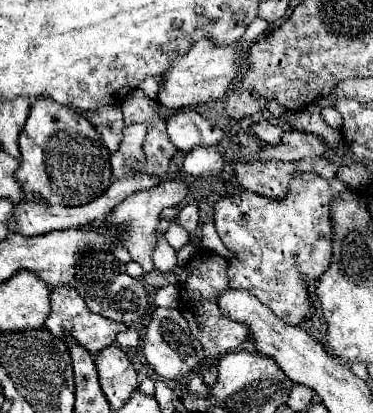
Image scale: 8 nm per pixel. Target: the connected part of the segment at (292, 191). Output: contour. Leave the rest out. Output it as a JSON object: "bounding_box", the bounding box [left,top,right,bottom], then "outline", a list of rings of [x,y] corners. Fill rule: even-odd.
{"bounding_box":[215,173,345,325],"outline":[[[293,173],[285,197],[269,199],[253,191],[223,197],[215,205],[215,227],[231,251],[229,285],[253,291],[277,317],[289,325],[301,325],[311,311],[309,285],[331,265],[331,215],[329,203],[345,185],[339,179],[321,179],[313,173]]]}

